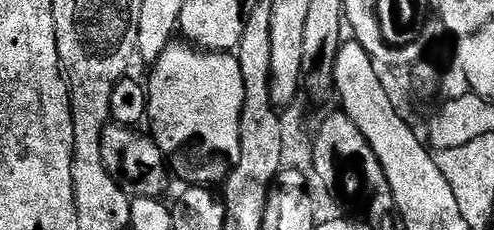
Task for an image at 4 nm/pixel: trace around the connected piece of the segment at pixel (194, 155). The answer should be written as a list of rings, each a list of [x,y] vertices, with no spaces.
[[[173,43],[164,53],[157,58],[150,66],[151,78],[146,78],[145,88],[147,90],[147,116],[146,120],[151,121],[150,136],[157,143],[157,147],[162,151],[164,157],[168,158],[173,166],[174,172],[179,173],[191,185],[202,185],[204,187],[214,186],[214,181],[222,182],[227,174],[231,172],[234,164],[239,159],[239,120],[243,110],[243,100],[245,99],[245,83],[241,79],[241,67],[239,58],[234,52],[216,53],[214,51],[200,51],[190,43]]]

